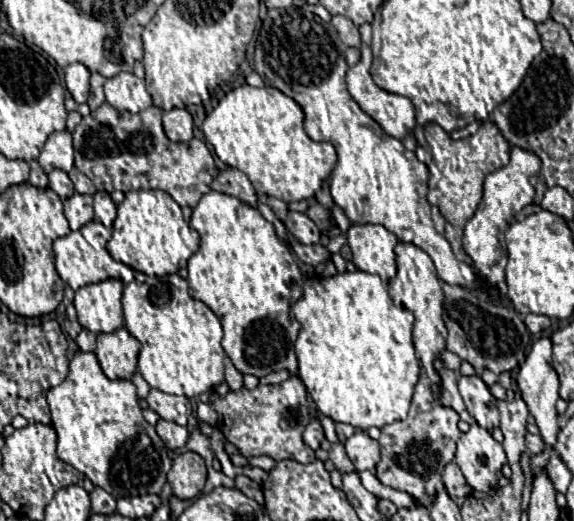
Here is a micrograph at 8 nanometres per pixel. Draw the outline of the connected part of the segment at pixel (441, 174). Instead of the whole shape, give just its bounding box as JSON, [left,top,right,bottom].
[425,124,501,264]

